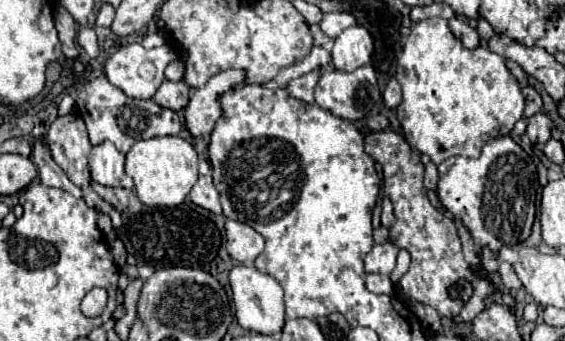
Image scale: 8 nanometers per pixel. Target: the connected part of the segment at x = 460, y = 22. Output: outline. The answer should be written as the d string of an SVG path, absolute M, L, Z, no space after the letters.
M452 17L448 23L450 23L450 29L452 29L454 37L462 43L464 49L476 49L480 45L480 37L478 37L476 29L472 29L464 19Z

